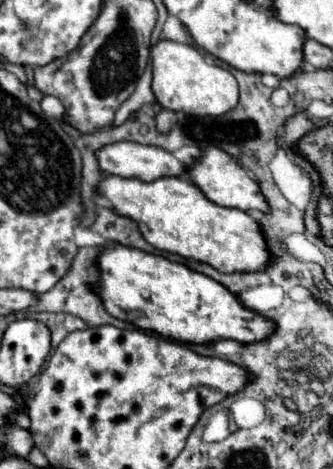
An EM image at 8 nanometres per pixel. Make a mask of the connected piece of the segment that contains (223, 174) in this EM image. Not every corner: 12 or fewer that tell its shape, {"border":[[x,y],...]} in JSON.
{"border":[[204,149],[188,175],[218,205],[270,211],[230,153]]}

